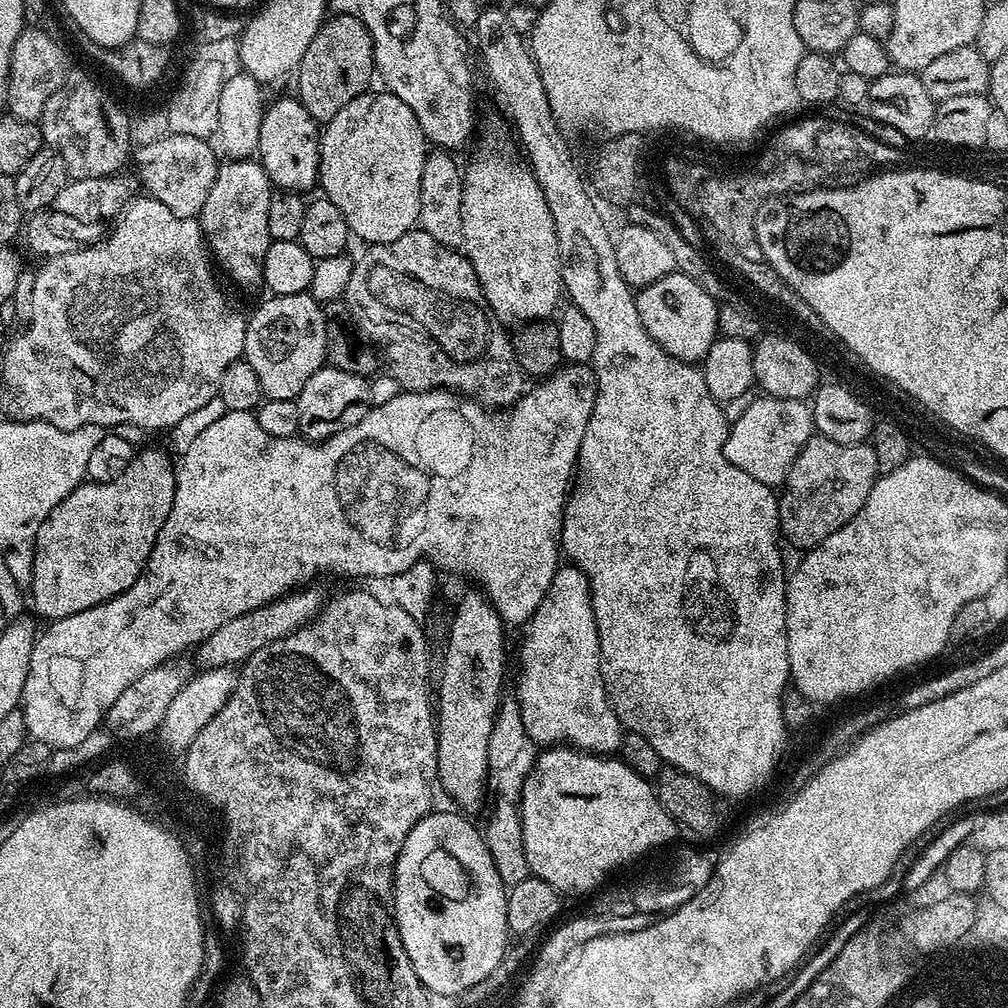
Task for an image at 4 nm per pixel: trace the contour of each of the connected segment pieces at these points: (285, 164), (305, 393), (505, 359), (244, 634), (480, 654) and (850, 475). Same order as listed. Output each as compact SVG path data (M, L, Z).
M295 95L284 96L265 107L261 118L258 162L277 189L304 194L307 193L307 188L317 187L320 179L320 134L318 122L304 109Z
M331 366L319 368L306 386L296 395L298 406L299 435L303 439L319 442L333 436L338 430L346 430L346 426L354 426L354 422L362 422L369 408L373 407L370 400L369 381L358 374L350 374L346 370L338 370Z
M489 308L486 310L486 346L470 348L470 360L466 362L452 364L452 360L448 360L436 348L404 348L402 344L392 346L390 342L378 342L375 347L382 357L386 372L398 381L401 389L409 392L446 388L467 396L469 400L475 400L477 404L484 405L485 409L504 410L515 404L526 391L526 375L512 349L509 333Z
M304 586L295 589L288 595L267 603L266 606L258 607L257 610L244 611L238 618L231 619L230 622L220 626L198 646L198 658L202 664L200 666L211 670L242 664L262 646L308 624L326 602L326 595L324 596L323 592L316 587Z
M479 590L468 592L460 600L452 625L448 628L448 645L444 648L444 673L440 676L440 706L434 712L436 724L436 780L461 813L473 814L484 804L484 779L489 779L487 740L494 727L492 719L500 704L500 683L504 680L504 631L506 625L488 597Z
M813 434L802 446L798 458L794 458L778 492L780 536L799 550L818 546L862 510L879 472L878 458L874 458L871 443L839 444Z

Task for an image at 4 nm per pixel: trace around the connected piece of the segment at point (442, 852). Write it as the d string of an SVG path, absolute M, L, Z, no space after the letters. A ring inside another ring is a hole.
M433 810L410 830L396 859L392 907L402 946L421 984L429 993L456 998L470 986L482 982L498 966L510 944L510 933L506 922L508 894L487 849L484 833L468 821L471 819L467 815L451 811Z

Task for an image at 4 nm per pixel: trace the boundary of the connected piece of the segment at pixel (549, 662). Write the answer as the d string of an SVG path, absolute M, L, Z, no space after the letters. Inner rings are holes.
M575 566L557 567L554 578L550 582L550 590L542 598L538 610L529 618L526 627L523 629L524 641L520 644L520 677L516 680L516 700L520 703L519 727L526 730L526 734L537 746L571 746L581 752L589 754L612 754L619 749L622 735L622 725L619 718L608 701L608 695L604 689L604 679L600 673L600 639L598 638L598 626L594 622L594 610L592 609L592 595L588 589L588 580L579 568Z

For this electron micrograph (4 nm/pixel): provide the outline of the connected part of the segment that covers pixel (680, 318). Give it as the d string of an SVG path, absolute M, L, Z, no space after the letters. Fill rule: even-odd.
M674 271L666 278L658 278L658 282L639 289L635 298L638 318L642 318L646 334L650 334L650 338L654 338L654 342L658 342L666 354L687 364L703 361L712 343L718 339L720 309L718 301L706 294L706 290L702 290L694 278L685 272Z

